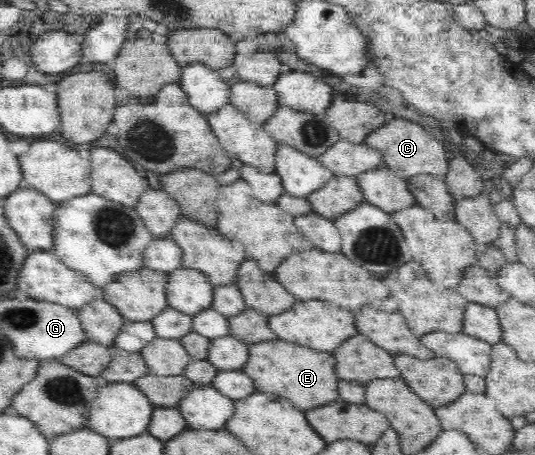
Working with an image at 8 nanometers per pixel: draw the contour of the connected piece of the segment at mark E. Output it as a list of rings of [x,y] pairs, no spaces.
[[[263,341],[263,343],[249,347],[249,361],[244,363],[242,370],[253,379],[257,391],[265,391],[265,393],[273,391],[289,399],[297,409],[307,411],[307,409],[313,409],[313,407],[319,407],[337,399],[337,377],[333,373],[333,367],[335,367],[335,359],[329,353],[305,349],[301,345],[287,343],[287,341]]]

